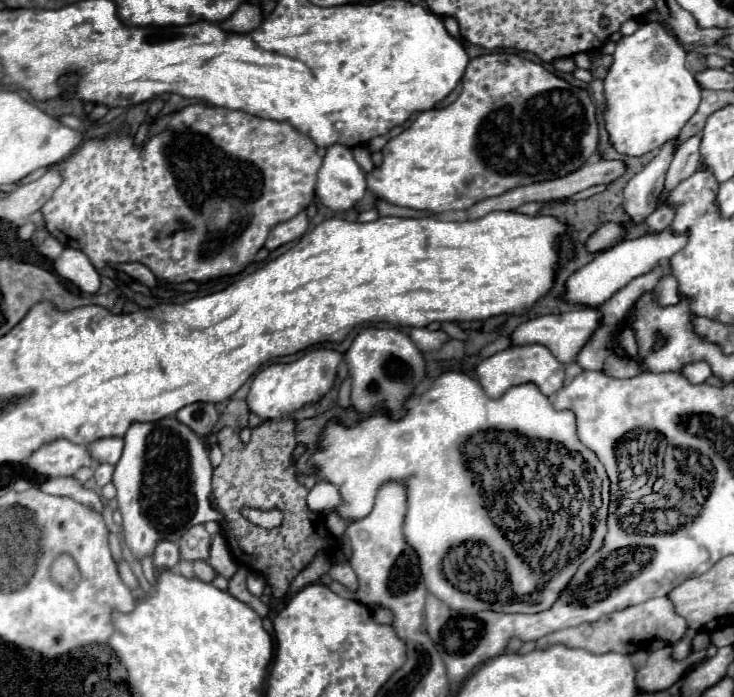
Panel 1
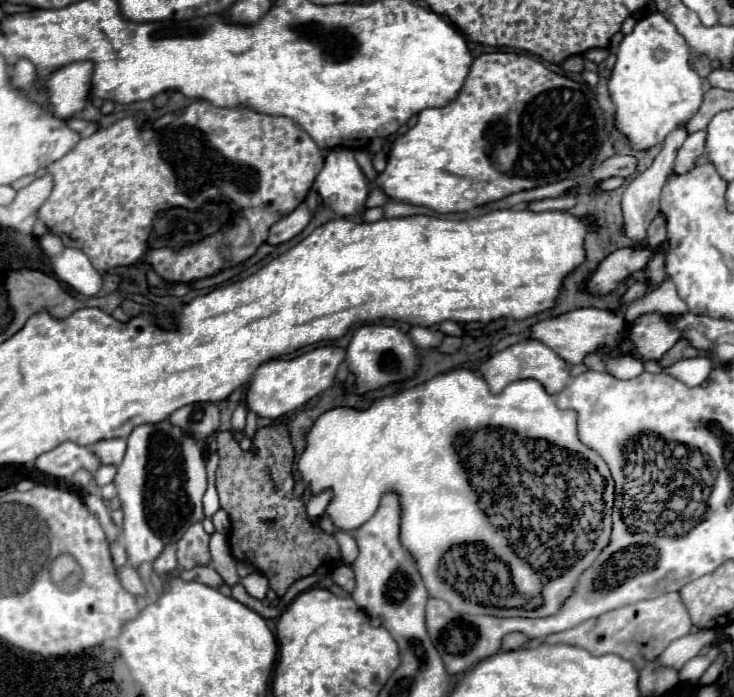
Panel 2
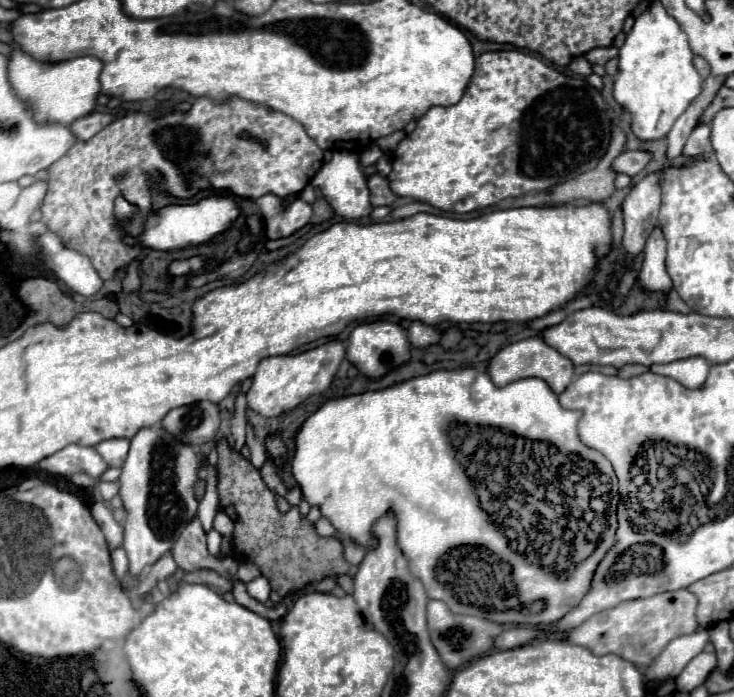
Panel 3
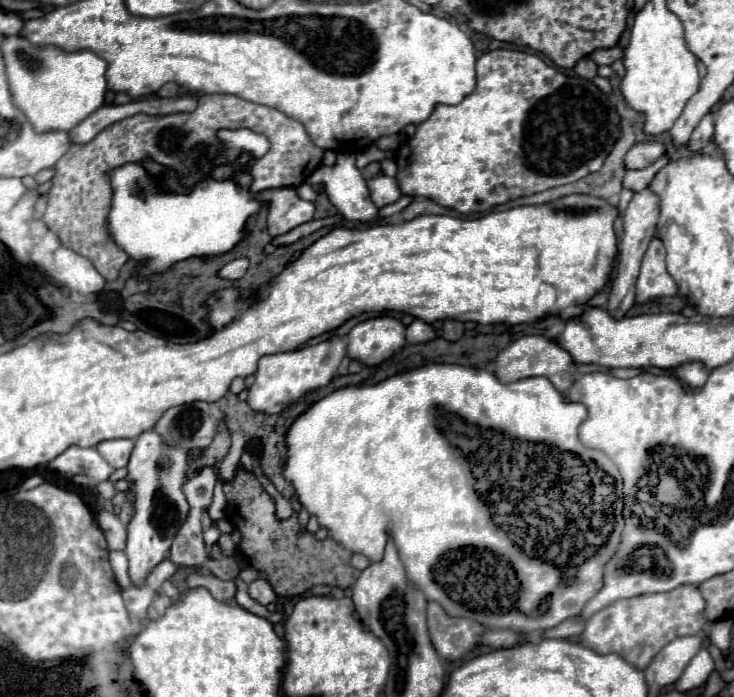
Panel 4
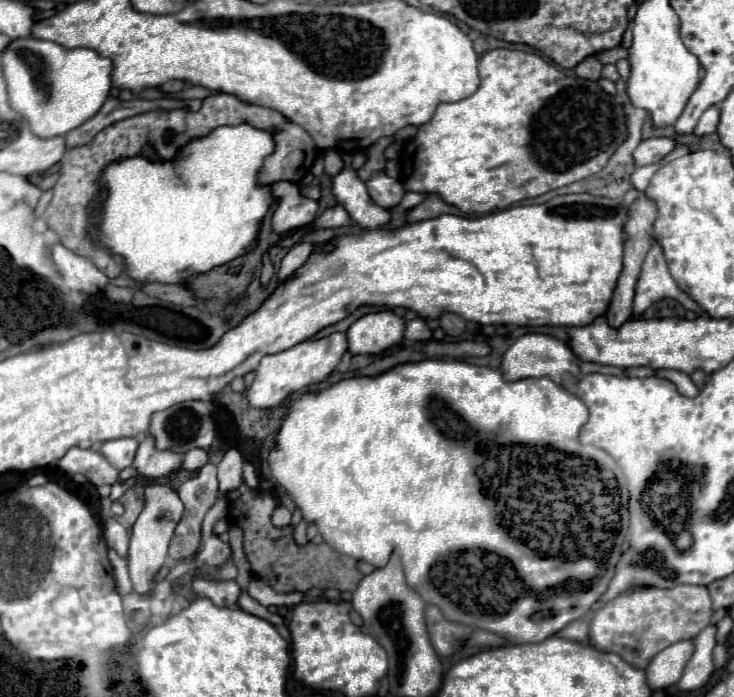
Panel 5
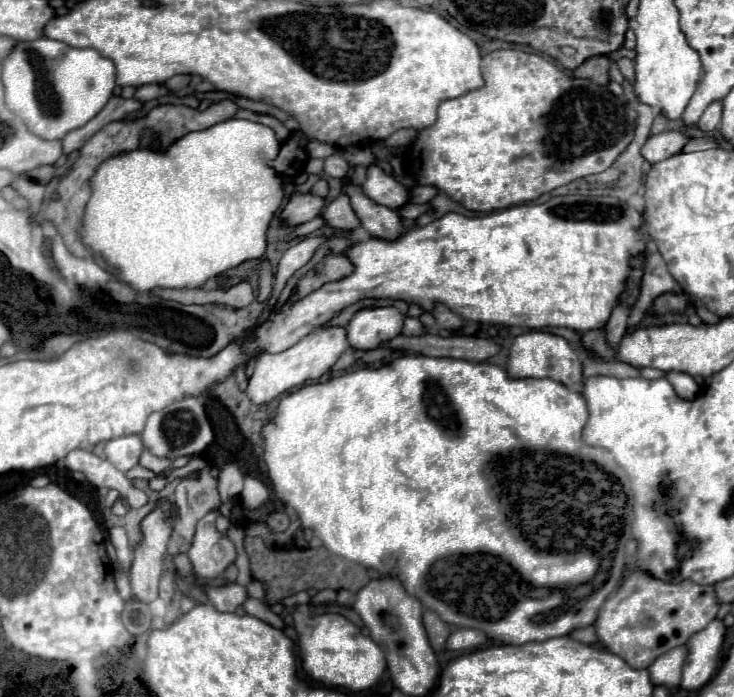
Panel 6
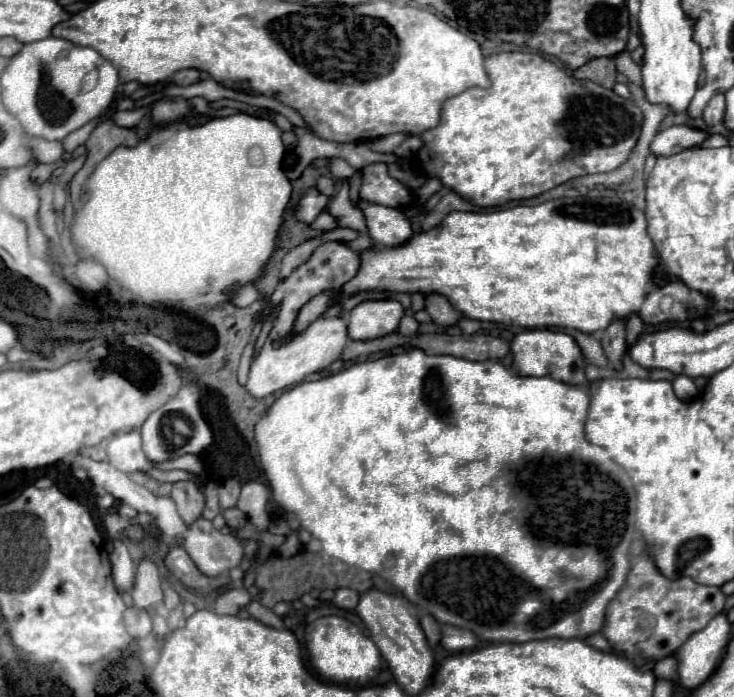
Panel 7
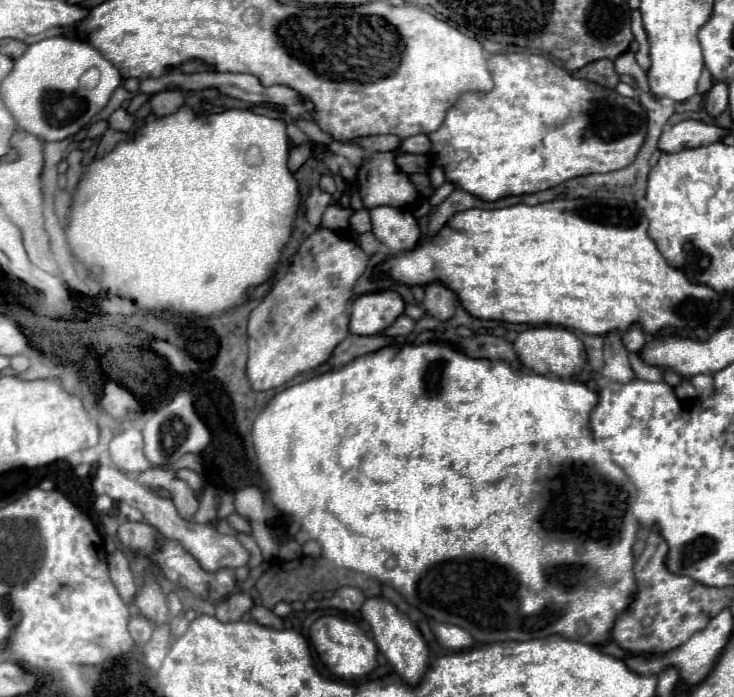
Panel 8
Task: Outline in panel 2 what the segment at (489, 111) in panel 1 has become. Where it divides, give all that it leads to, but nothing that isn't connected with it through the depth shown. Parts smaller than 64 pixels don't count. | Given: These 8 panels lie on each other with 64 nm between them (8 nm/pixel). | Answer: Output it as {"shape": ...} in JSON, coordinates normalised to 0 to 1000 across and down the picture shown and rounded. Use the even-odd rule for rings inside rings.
{"shape":[[[665,75],[646,83],[619,146],[602,155],[575,158],[569,175],[534,204],[526,241],[512,253],[510,264],[529,284],[542,290],[580,296],[599,307],[635,304],[692,278],[798,247],[801,238],[809,235],[823,201],[826,187],[820,158],[801,121],[757,106],[717,77]]]}

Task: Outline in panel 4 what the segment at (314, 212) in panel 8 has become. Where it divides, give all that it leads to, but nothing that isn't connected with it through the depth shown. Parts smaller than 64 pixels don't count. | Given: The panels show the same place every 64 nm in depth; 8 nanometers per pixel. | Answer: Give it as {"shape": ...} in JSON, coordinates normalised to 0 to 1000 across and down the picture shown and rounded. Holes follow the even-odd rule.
{"shape":[[[401,270],[360,273],[349,281],[365,298],[365,336],[381,339],[428,313],[428,293],[406,284]]]}

